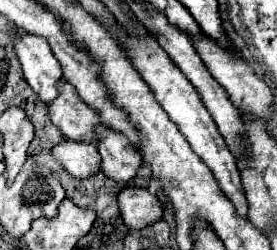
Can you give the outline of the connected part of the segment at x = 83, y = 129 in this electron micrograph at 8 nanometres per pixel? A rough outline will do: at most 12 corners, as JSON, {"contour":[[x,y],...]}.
{"contour":[[67,80],[49,104],[65,138],[95,144],[99,114]]}

